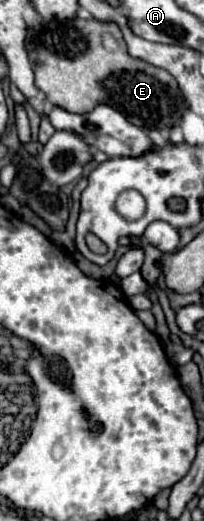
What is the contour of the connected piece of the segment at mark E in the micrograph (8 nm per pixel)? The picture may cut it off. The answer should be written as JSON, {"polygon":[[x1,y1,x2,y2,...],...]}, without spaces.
{"polygon":[[65,19,65,21,49,21,39,31,27,27,27,53,31,59,31,67,35,73,35,87,45,93,47,101,57,107,63,107,71,113,89,113,93,107,105,103,109,107,119,109,133,125,147,129,161,129,179,123,179,117,185,107,185,99,177,87,177,81,171,73,143,59,135,59,127,53,125,45,119,45,117,51,107,51,103,47,101,35,107,23,99,23,97,19]]}

